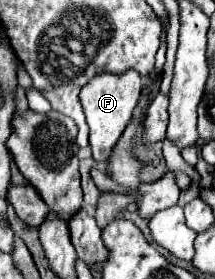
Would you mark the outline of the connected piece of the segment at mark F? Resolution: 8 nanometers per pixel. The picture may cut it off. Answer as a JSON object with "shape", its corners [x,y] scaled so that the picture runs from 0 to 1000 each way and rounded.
{"shape":[[[591,251],[572,272],[479,258],[377,315],[367,351],[377,351],[386,394],[405,416],[405,444],[414,444],[414,516],[433,538],[433,566],[460,588],[507,573],[526,523],[544,516],[572,466],[609,437],[619,394],[637,387],[637,366],[656,344],[656,315],[665,315],[665,287],[656,287],[656,272],[637,272],[628,251]]]}

